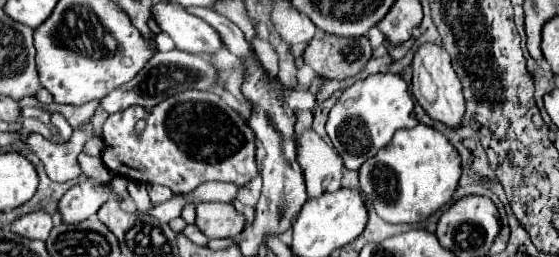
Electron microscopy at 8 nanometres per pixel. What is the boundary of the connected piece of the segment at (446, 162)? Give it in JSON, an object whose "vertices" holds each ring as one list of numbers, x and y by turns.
{"vertices":[[416,125,412,129,398,131,394,139,376,153,374,159,366,161,360,171,360,189,368,203,376,209,376,213,386,219,388,223,416,223,428,219,432,213,436,213,442,205,446,205,452,199,452,193,458,187,462,167,460,167,460,155,454,149,454,145,436,129,428,125]]}

